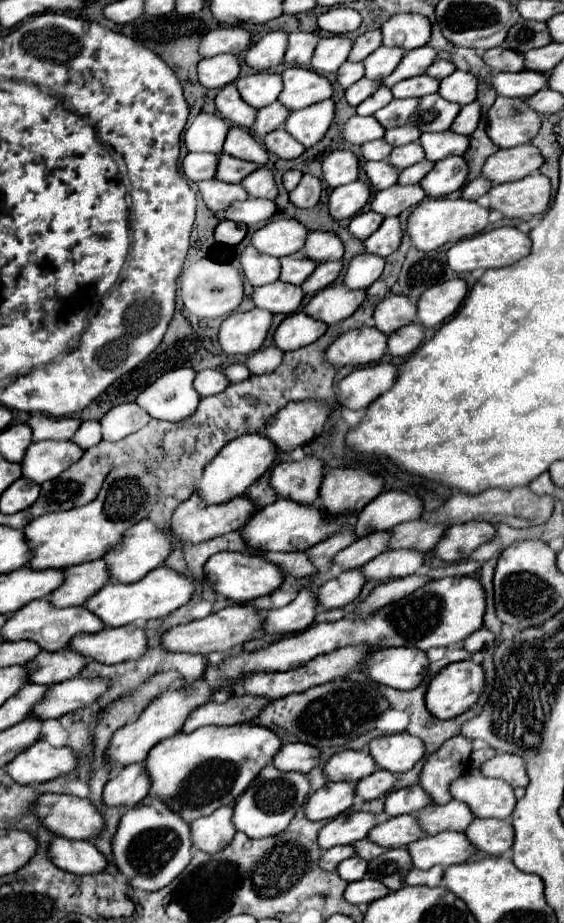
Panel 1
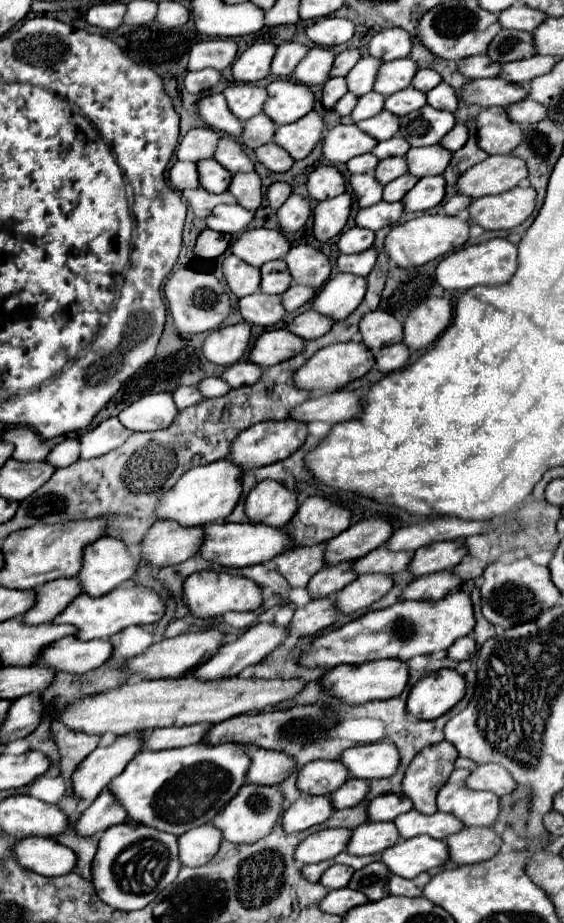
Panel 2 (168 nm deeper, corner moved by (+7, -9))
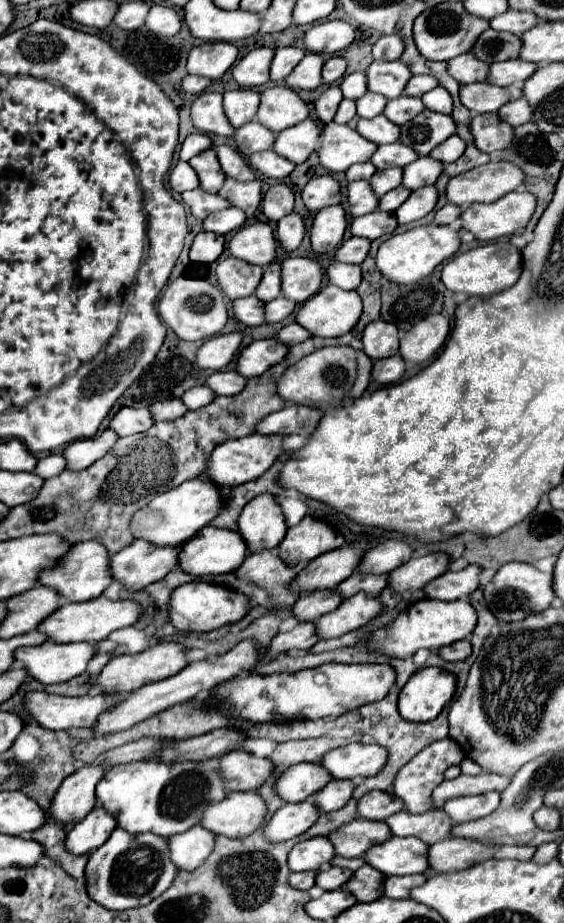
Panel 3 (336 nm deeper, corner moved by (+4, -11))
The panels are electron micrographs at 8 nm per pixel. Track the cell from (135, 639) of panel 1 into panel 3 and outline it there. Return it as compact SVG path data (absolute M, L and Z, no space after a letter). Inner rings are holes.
M47 641L37 647L17 649L17 661L21 661L27 673L49 685L63 683L85 673L97 647L93 643L55 643Z

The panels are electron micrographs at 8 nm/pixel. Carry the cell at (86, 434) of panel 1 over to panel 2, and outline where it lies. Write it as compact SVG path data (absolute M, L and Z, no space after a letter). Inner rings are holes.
M66 439L64 443L56 445L56 447L48 453L48 457L46 457L46 461L48 461L50 465L56 465L56 469L68 467L68 465L72 465L72 463L78 461L78 459L80 459L80 443L78 443L76 439Z

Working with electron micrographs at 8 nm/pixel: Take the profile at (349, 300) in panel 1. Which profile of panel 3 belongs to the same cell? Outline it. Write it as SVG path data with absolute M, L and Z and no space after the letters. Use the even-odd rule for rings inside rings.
M291 323L291 325L285 325L281 331L279 331L279 341L285 343L287 347L293 347L297 343L303 343L303 339L309 339L311 333L301 327L299 323Z

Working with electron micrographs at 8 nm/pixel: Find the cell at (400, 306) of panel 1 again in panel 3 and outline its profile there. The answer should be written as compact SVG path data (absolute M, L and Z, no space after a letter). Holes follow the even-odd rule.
M371 321L363 331L363 351L371 359L391 357L399 351L399 333L393 323Z

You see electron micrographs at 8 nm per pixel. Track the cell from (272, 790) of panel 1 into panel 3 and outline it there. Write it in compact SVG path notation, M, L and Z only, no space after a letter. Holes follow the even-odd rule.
M229 793L227 799L205 809L203 827L231 839L253 835L267 815L265 799L259 793Z

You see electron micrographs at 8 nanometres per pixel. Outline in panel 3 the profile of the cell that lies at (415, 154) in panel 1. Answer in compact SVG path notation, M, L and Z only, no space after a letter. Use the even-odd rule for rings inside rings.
M391 167L391 169L377 171L377 173L369 179L369 183L371 183L375 195L381 197L381 195L385 195L387 191L391 191L391 189L395 189L395 187L401 185L401 175L403 175L403 169Z

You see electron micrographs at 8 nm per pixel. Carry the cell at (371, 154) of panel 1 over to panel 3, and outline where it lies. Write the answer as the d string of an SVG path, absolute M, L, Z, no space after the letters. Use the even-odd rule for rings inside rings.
M371 161L359 163L359 165L351 165L351 169L347 171L347 181L357 181L357 179L371 179L371 175L375 173L375 165Z

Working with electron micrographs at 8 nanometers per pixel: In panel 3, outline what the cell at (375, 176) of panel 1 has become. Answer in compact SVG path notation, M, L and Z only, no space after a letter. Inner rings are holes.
M369 181L349 183L349 205L351 205L351 215L353 217L371 213L379 207L379 197L373 193Z

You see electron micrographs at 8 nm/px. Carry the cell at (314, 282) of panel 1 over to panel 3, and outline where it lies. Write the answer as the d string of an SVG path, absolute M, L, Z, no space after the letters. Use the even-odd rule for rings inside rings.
M279 295L277 299L273 299L271 303L267 303L267 305L265 305L267 323L279 323L279 321L283 321L287 315L291 315L291 313L293 313L295 305L297 305L295 301L291 303L291 299L287 299L287 297Z

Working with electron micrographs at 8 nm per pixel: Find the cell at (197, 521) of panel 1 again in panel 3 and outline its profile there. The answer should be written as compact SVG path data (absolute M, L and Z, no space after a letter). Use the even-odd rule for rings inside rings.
M135 539L111 557L111 573L129 591L145 589L163 579L179 565L179 547L155 547L145 539Z

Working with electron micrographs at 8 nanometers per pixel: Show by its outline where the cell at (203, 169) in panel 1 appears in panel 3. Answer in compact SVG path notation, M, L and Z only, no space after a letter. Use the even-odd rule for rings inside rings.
M179 161L173 167L171 175L169 175L169 185L171 185L173 191L183 193L187 189L197 189L199 187L199 179L197 179L197 173L193 171L193 167L189 163Z

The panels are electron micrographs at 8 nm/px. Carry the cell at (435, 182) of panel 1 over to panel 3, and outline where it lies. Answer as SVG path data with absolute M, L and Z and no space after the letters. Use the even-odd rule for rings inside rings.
M435 185L419 187L411 191L411 199L407 199L407 203L403 203L399 211L395 211L395 217L401 225L417 221L427 213L431 213L435 209L435 203L437 203L437 187Z

